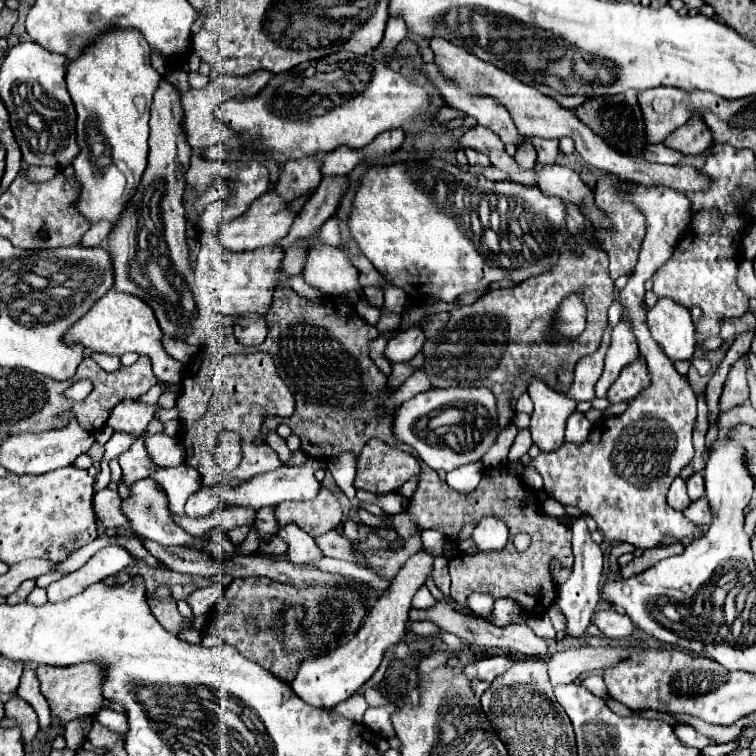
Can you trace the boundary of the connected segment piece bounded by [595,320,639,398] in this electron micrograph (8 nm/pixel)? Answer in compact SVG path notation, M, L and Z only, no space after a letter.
M621 320L615 330L613 330L613 338L611 338L611 346L607 350L605 356L605 370L599 378L599 382L595 384L595 394L599 398L603 398L609 390L609 386L615 382L615 378L619 376L619 372L633 360L637 360L639 350L637 350L637 340L631 332L631 328Z

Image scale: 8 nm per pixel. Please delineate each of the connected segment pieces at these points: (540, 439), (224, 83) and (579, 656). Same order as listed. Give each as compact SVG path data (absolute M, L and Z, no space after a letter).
M531 376L527 392L535 404L531 414L533 444L537 444L541 452L557 450L563 444L567 416L575 412L577 404L565 394L555 392L545 384L545 380L539 380L539 376Z
M259 70L255 74L249 76L227 76L227 74L219 74L215 80L211 80L203 90L189 90L185 96L181 96L183 108L185 108L185 132L187 132L187 140L193 148L209 148L215 144L223 144L231 138L235 138L235 130L231 130L229 126L225 126L221 120L215 118L215 108L219 104L223 104L225 100L247 100L257 96L267 82L271 80L273 72L267 70Z
M571 648L565 652L557 652L547 658L551 686L569 684L583 672L617 664L623 656L627 656L625 648Z

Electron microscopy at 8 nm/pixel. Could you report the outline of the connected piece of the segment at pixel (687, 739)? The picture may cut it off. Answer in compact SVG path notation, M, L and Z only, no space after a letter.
M677 724L677 726L675 726L675 734L677 734L677 738L679 738L685 746L695 746L695 748L699 748L699 750L703 750L705 746L715 744L711 738L707 738L705 734L699 734L693 726L687 726L687 724Z

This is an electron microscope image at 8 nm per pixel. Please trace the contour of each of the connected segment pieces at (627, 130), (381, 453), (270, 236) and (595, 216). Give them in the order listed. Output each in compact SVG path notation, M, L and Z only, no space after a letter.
M637 92L627 94L615 94L615 96L595 96L589 98L581 108L577 108L579 120L587 124L597 136L601 136L611 148L617 152L623 152L627 156L643 156L643 148L647 146L647 134L645 134L645 122L643 114L637 102Z
M371 438L359 458L355 488L375 494L395 492L409 478L417 476L417 460L379 438Z
M269 190L263 196L259 196L243 216L221 226L221 246L233 252L241 252L241 250L255 250L269 244L277 244L279 240L283 240L283 236L287 236L291 222L295 222L295 214L297 212L289 210L287 200L283 200L275 190Z
M535 166L537 172L539 172L539 190L547 196L557 196L561 200L569 200L573 204L577 204L577 208L581 212L587 212L593 226L599 228L609 228L607 220L603 218L601 210L595 206L595 200L593 200L593 194L591 194L591 188L583 184L583 180L571 170L571 168L565 168L565 166Z

